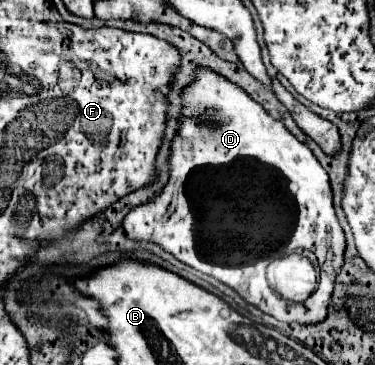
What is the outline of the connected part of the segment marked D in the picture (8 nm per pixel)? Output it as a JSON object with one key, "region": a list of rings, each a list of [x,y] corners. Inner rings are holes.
{"region":[[[195,66],[193,82],[181,92],[179,130],[171,140],[167,164],[167,186],[163,186],[157,198],[135,206],[125,216],[123,228],[129,238],[161,244],[177,260],[231,286],[249,304],[255,304],[259,310],[281,322],[313,324],[325,320],[333,280],[343,264],[345,238],[333,210],[327,172],[317,162],[315,154],[301,144],[283,122],[277,122],[277,118],[273,120],[273,116],[235,82],[207,66]],[[297,248],[311,250],[317,256],[323,272],[323,296],[309,296],[305,302],[289,302],[269,288],[265,278],[269,262]]]}

